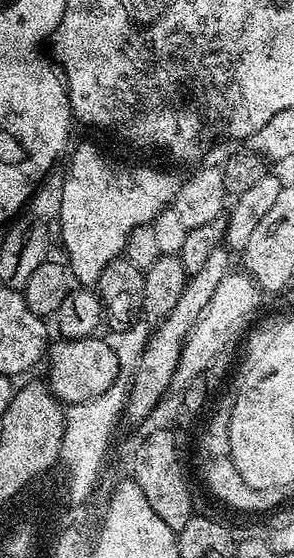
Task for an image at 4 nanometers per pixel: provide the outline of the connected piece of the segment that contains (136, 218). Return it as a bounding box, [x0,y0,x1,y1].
[57,143,181,285]

